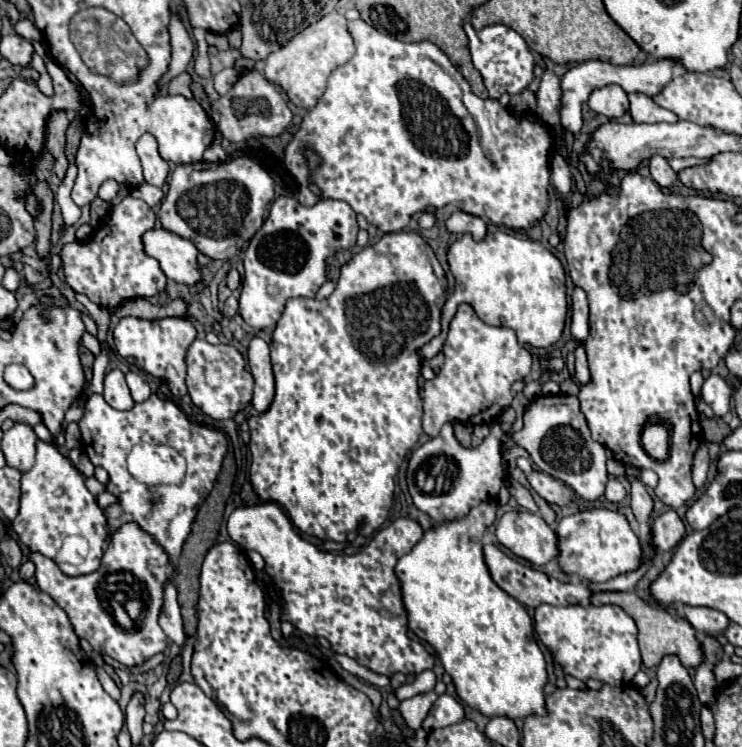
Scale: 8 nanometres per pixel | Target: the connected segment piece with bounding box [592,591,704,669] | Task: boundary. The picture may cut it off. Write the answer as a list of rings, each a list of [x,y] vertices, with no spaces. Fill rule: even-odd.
[[[608,591],[608,593],[594,593],[592,595],[592,605],[608,605],[608,603],[614,603],[614,605],[620,605],[638,625],[638,643],[640,643],[640,651],[642,651],[642,663],[644,667],[656,667],[662,657],[666,655],[680,655],[680,663],[688,669],[696,669],[702,661],[704,661],[704,653],[702,653],[702,645],[698,643],[696,639],[696,631],[694,627],[682,619],[682,617],[676,617],[664,609],[656,609],[648,603],[644,603],[636,591],[626,591],[626,593],[620,593],[620,591]]]

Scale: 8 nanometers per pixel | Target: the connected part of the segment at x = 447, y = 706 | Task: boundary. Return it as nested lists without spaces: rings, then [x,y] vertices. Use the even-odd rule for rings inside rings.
[[[440,695],[434,701],[428,717],[422,721],[422,729],[432,731],[432,729],[440,729],[440,727],[458,723],[462,719],[464,719],[464,707],[460,705],[460,701],[450,695]]]

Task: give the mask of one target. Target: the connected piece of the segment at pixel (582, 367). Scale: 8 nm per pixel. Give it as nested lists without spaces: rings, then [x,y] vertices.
[[[578,345],[574,353],[576,353],[576,381],[580,385],[588,385],[588,381],[590,381],[590,369],[588,369],[588,361],[586,361],[584,347]]]

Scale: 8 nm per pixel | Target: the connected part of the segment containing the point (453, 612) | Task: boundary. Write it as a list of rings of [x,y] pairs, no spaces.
[[[484,501],[484,503],[476,505],[476,507],[468,513],[468,517],[462,517],[462,519],[458,519],[458,521],[444,523],[444,525],[440,525],[440,527],[434,527],[434,529],[426,531],[424,537],[414,545],[414,549],[412,549],[410,553],[406,553],[406,555],[398,561],[398,565],[396,565],[396,575],[398,575],[398,579],[402,581],[402,599],[404,599],[404,607],[406,607],[406,611],[408,611],[410,629],[412,629],[420,639],[428,641],[428,643],[436,649],[436,653],[438,653],[438,657],[440,657],[440,661],[442,661],[446,673],[452,677],[452,681],[454,681],[454,685],[456,685],[458,697],[460,697],[470,709],[476,709],[476,711],[480,711],[480,713],[486,715],[486,717],[508,717],[508,719],[516,721],[516,719],[524,719],[524,717],[528,717],[528,715],[544,715],[544,713],[546,713],[544,685],[546,685],[546,681],[548,681],[548,675],[546,675],[546,661],[544,661],[544,655],[542,655],[542,651],[538,649],[536,639],[534,639],[532,619],[530,619],[528,611],[524,609],[522,603],[518,603],[514,597],[510,597],[506,591],[502,591],[502,589],[492,581],[492,577],[490,577],[490,573],[488,573],[488,567],[486,567],[486,563],[484,563],[482,535],[484,535],[486,527],[490,527],[490,525],[494,523],[494,519],[496,519],[496,505],[490,503],[490,501]]]

